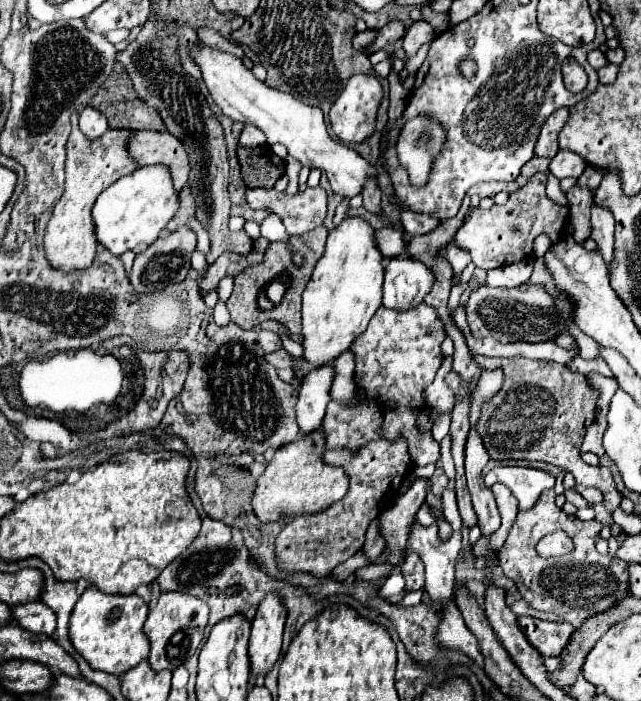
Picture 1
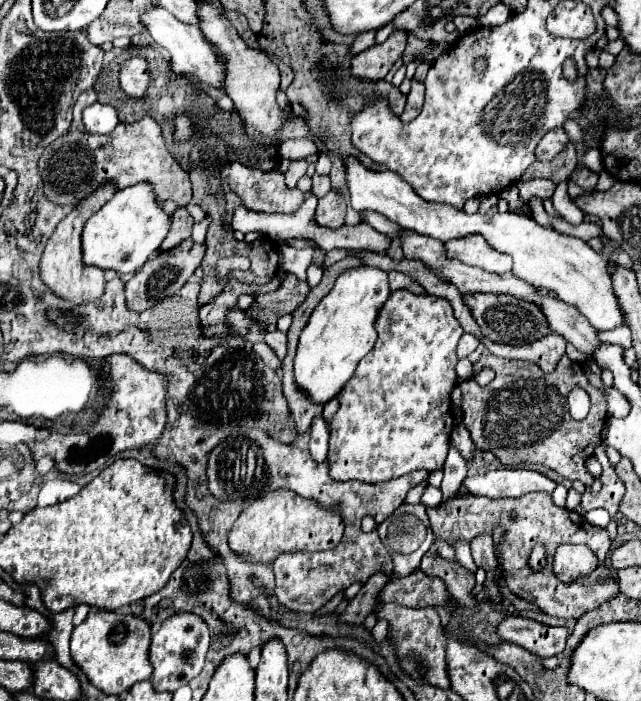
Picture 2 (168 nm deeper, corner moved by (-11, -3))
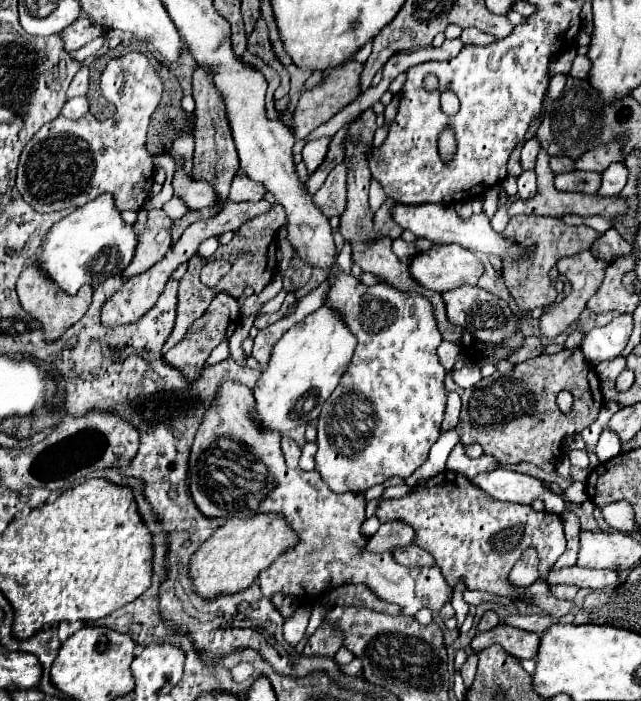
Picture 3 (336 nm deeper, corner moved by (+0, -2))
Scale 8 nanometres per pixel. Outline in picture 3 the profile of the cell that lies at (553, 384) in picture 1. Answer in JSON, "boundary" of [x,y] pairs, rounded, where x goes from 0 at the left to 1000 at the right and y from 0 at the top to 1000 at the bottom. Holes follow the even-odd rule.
{"boundary":[[[878,498],[866,506],[841,506],[807,521],[794,535],[772,532],[732,555],[713,552],[704,535],[697,535],[694,552],[700,558],[713,555],[722,572],[719,601],[713,606],[722,638],[732,632],[747,632],[757,646],[769,649],[782,663],[822,658],[850,672],[866,669],[878,626],[894,618],[906,618],[916,606],[922,606],[941,578],[934,538],[913,506],[906,506],[906,498]],[[872,558],[888,558],[897,566],[888,589],[875,589],[875,583],[866,578]]]}

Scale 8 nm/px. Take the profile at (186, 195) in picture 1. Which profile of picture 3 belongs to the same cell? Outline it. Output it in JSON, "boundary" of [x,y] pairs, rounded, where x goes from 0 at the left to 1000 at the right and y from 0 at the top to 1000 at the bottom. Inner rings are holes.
{"boundary":[[[254,298],[232,301],[232,312],[223,324],[223,330],[214,335],[214,358],[189,389],[192,398],[201,398],[207,392],[226,389],[229,381],[239,381],[248,375],[267,350],[267,312],[257,307]]]}

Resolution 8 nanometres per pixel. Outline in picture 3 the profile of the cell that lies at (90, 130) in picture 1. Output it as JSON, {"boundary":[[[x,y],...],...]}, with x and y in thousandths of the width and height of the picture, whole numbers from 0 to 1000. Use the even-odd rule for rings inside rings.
{"boundary":[[[114,138],[114,141],[105,141],[105,147],[95,155],[95,164],[108,167],[108,170],[126,170],[136,158],[139,158],[136,141],[133,138]]]}

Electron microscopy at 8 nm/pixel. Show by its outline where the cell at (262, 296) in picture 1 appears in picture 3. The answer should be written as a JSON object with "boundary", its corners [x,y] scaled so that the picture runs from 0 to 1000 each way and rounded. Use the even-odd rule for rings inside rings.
{"boundary":[[[441,441],[432,444],[432,447],[426,447],[426,449],[404,449],[404,452],[398,455],[398,466],[401,466],[401,469],[420,466],[420,464],[426,464],[429,458],[435,458],[438,452],[445,452],[445,444],[441,444]]]}

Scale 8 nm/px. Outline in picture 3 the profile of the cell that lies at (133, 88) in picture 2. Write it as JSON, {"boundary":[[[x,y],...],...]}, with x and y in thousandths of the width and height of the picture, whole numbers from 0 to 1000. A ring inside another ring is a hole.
{"boundary":[[[204,73],[195,81],[170,87],[170,93],[164,96],[164,101],[158,107],[158,121],[161,121],[161,136],[183,153],[176,167],[170,167],[164,173],[151,173],[142,161],[136,161],[133,167],[114,173],[114,170],[101,170],[98,164],[92,164],[86,173],[67,178],[39,207],[39,213],[33,218],[30,241],[27,241],[27,270],[30,270],[33,281],[55,301],[73,304],[73,301],[117,298],[117,295],[126,295],[126,292],[145,287],[148,281],[154,281],[161,275],[176,278],[179,295],[186,301],[195,301],[195,298],[217,301],[223,295],[226,284],[232,281],[229,272],[239,261],[239,255],[236,255],[239,230],[226,213],[226,193],[229,193],[232,167],[245,155],[251,136],[254,136],[254,116],[223,76]]]}

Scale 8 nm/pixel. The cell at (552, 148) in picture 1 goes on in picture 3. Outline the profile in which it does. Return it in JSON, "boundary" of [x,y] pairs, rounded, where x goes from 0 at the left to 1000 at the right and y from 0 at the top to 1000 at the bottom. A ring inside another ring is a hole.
{"boundary":[[[838,198],[819,201],[816,215],[813,215],[813,241],[819,241],[819,244],[835,241],[835,227],[838,227],[841,213],[844,213],[844,207],[841,207],[841,201],[838,201]]]}

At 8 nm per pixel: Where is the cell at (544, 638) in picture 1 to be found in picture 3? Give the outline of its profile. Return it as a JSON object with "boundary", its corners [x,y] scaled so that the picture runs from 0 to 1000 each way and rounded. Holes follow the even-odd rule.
{"boundary":[[[775,892],[766,900],[741,906],[732,923],[744,934],[747,929],[766,923],[769,917],[778,917],[803,940],[835,940],[838,923],[841,923],[841,906],[822,903],[794,892]]]}

